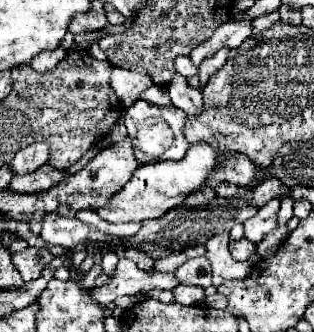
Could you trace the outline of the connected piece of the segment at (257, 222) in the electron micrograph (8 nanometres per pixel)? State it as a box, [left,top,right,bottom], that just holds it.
[244,200,280,244]

